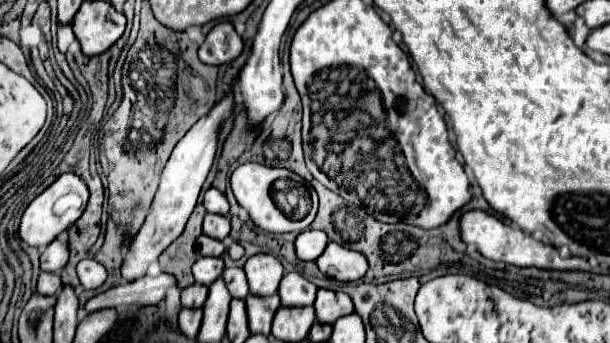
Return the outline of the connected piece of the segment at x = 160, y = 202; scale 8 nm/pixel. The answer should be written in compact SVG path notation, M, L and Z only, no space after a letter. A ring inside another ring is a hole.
M229 89L225 93L225 97L203 117L199 119L187 133L185 137L179 141L179 145L173 149L163 175L161 175L161 183L159 189L155 193L151 211L143 223L143 227L139 229L139 233L133 239L133 245L129 249L129 253L123 259L123 279L125 281L135 281L139 277L143 277L147 273L147 267L151 265L151 261L157 261L157 257L183 233L185 223L197 203L199 191L207 179L207 173L215 161L217 155L217 145L219 145L219 133L225 125L227 115L233 111L237 101L237 89Z

